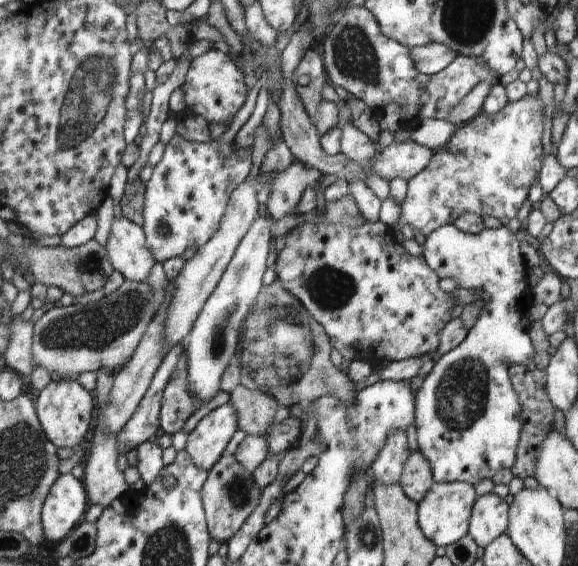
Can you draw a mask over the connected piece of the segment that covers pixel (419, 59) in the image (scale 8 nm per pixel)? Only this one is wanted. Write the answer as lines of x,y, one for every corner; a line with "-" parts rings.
436,42
409,50
419,71
428,76
444,70
458,56
450,46

